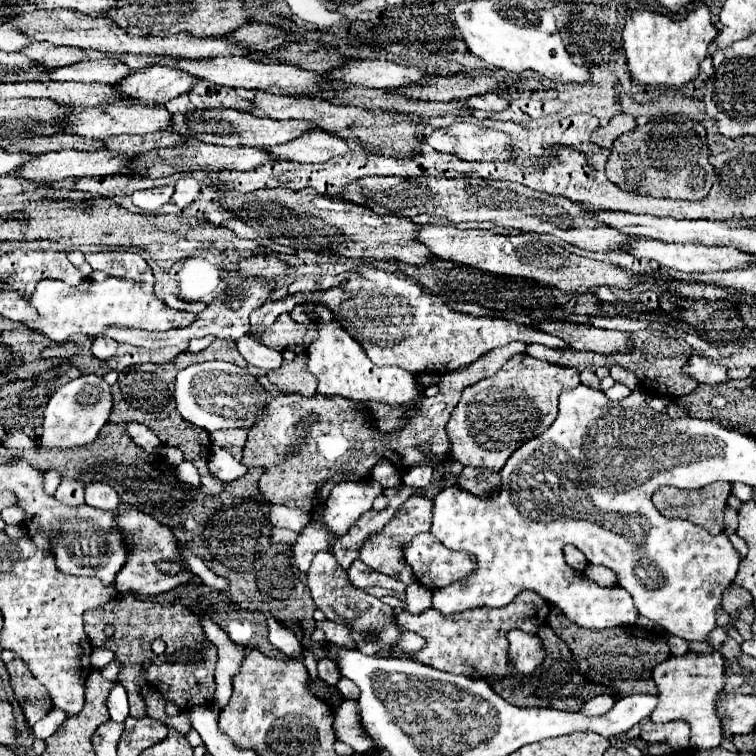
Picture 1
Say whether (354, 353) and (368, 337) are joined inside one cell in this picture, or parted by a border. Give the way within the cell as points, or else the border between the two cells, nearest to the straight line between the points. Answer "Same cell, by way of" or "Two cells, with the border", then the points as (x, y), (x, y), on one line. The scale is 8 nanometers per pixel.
Two cells, with the border (335, 319), (339, 321), (352, 338), (355, 338), (362, 345), (364, 352), (366, 352), (368, 358), (374, 364), (381, 367), (397, 366), (417, 375)

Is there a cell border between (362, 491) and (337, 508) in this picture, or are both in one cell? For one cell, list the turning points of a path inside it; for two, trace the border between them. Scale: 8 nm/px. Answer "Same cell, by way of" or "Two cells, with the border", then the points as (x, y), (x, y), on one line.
Same cell, by way of (345, 494)

